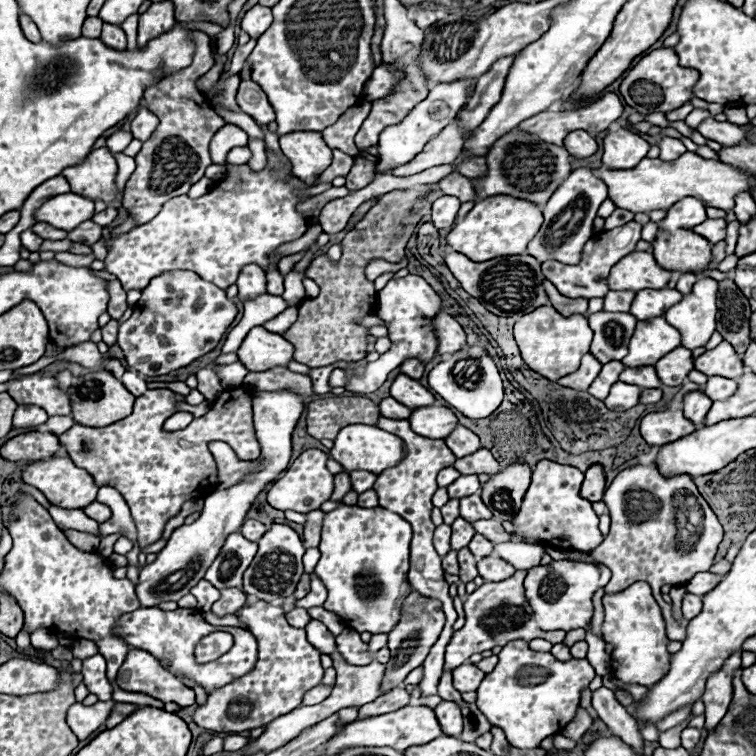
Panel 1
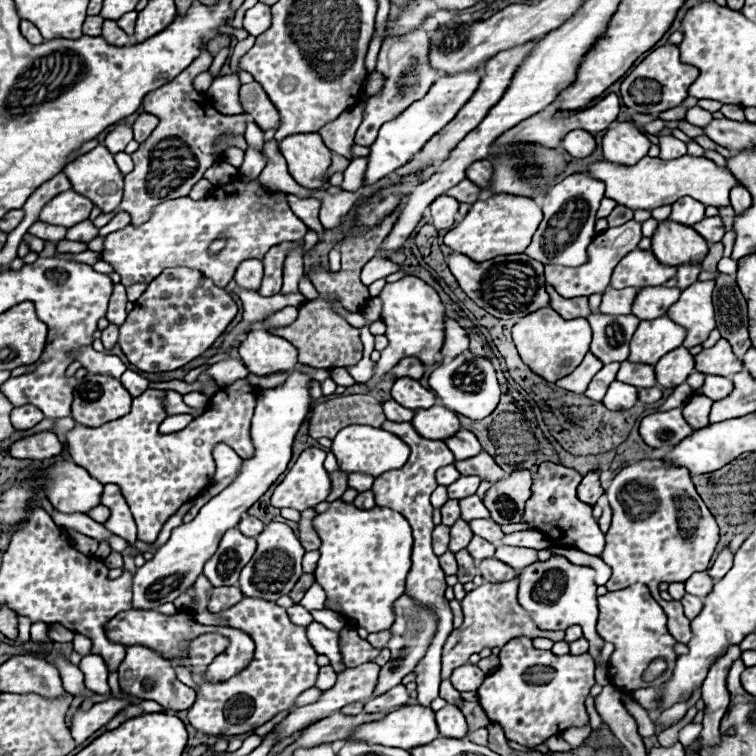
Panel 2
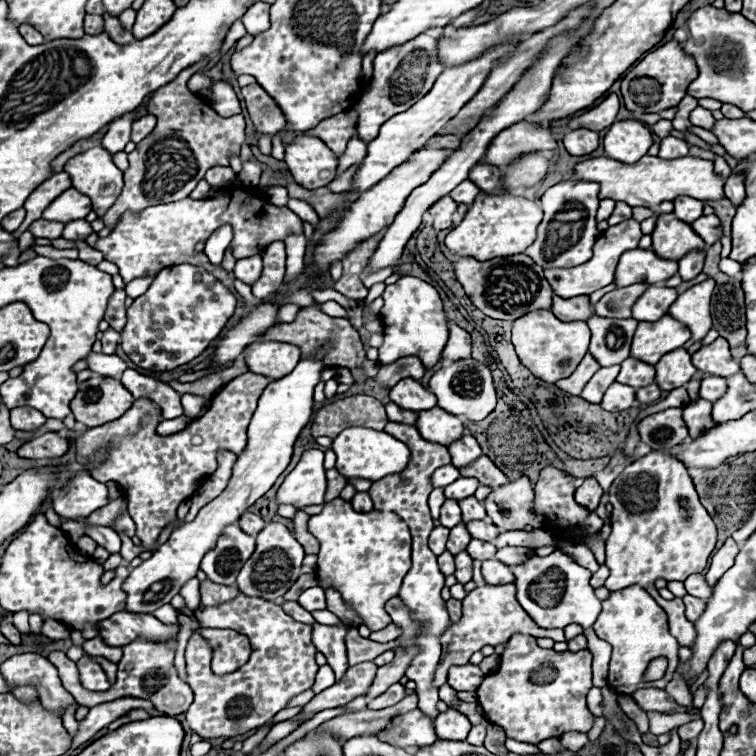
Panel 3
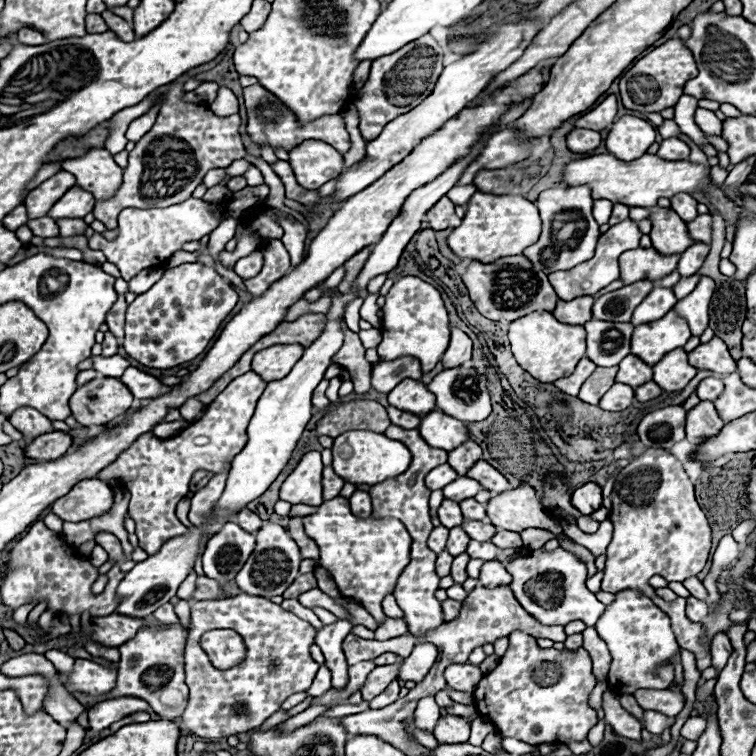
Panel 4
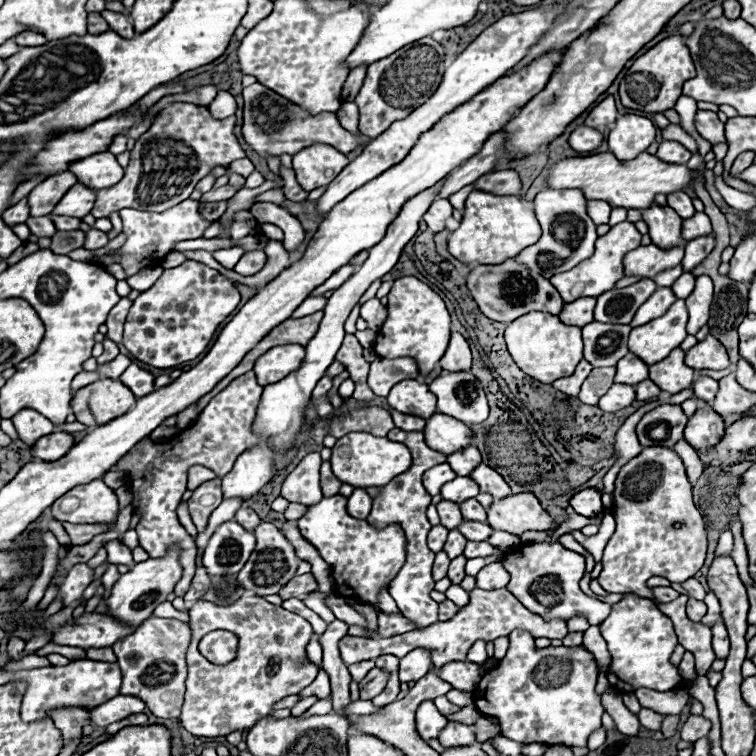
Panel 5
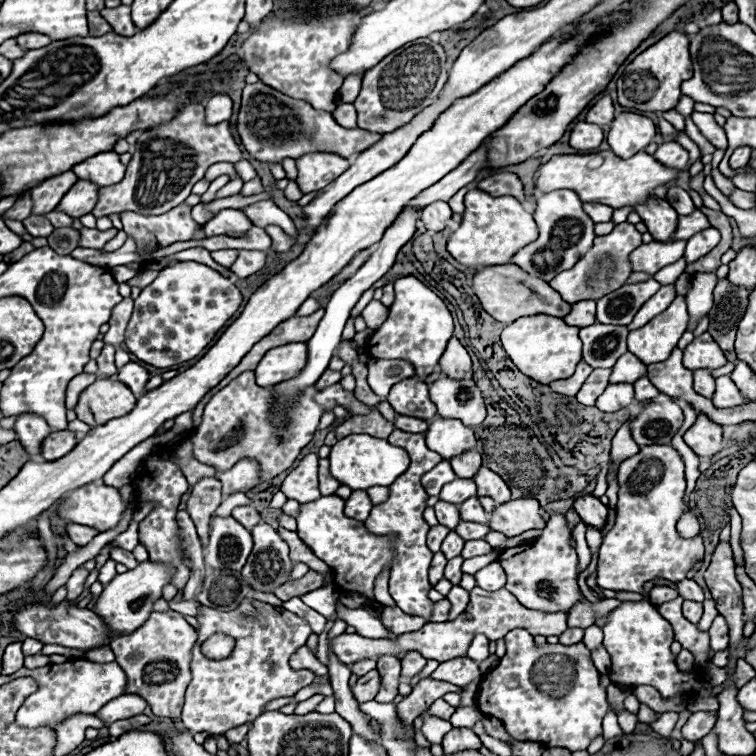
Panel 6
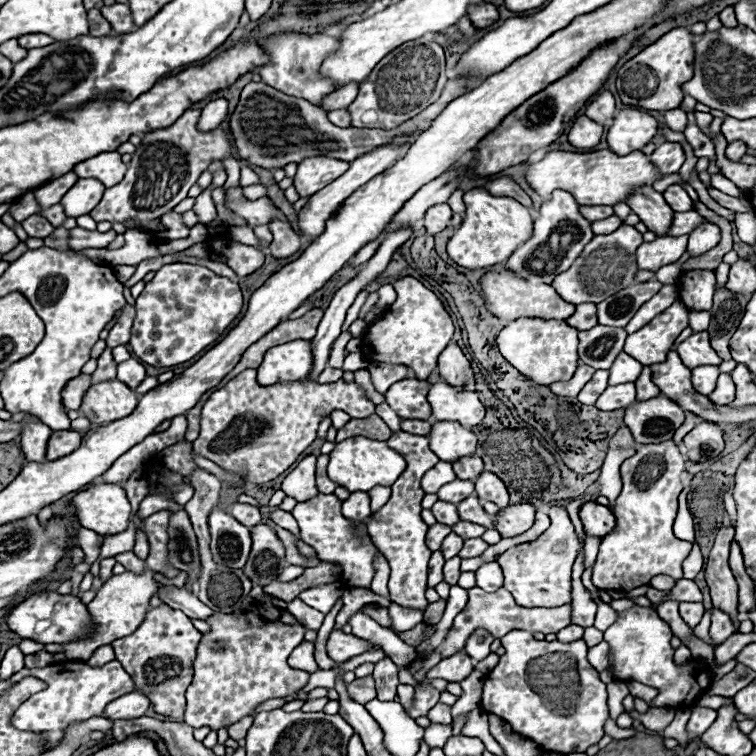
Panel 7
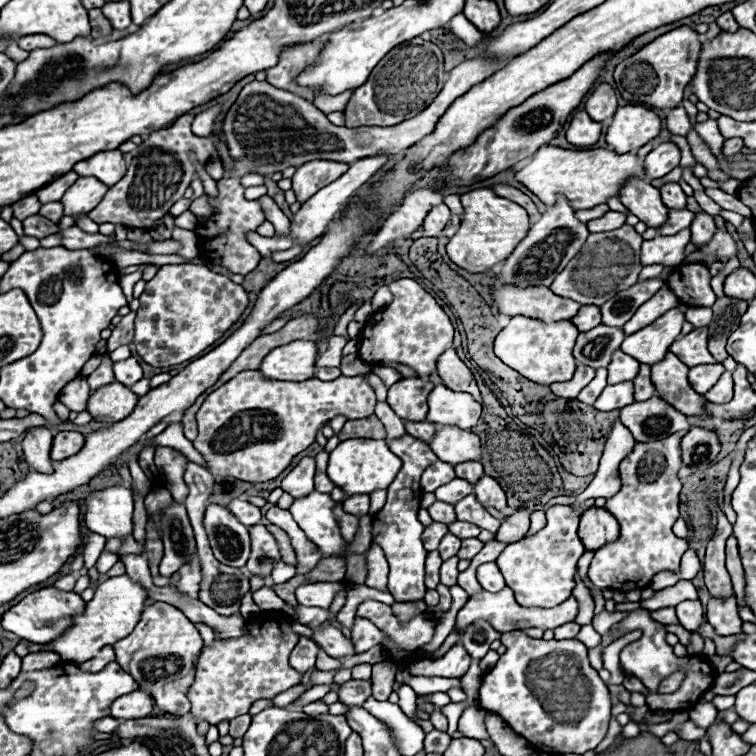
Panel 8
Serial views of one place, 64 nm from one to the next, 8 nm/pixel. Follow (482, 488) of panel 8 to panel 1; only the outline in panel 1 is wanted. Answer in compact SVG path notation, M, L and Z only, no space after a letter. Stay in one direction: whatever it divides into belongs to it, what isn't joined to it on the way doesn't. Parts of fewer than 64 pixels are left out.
M480 448L474 454L468 454L464 458L456 458L454 468L458 468L460 474L494 474L498 472L498 462L490 454L488 448Z

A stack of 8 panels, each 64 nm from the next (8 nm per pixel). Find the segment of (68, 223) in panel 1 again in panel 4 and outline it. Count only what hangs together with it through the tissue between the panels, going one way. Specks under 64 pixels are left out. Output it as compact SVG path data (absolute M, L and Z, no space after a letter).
M72 186L50 210L46 216L60 220L60 218L84 218L94 210L94 198L82 188Z

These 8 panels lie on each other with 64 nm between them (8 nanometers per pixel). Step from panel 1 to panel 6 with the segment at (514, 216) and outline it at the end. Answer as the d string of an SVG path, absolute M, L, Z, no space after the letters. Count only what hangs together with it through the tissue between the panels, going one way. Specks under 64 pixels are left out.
M470 190L466 194L466 210L462 214L460 228L448 240L448 252L464 266L494 266L508 264L510 258L526 244L538 238L538 226L530 212L514 196L490 196L482 190Z

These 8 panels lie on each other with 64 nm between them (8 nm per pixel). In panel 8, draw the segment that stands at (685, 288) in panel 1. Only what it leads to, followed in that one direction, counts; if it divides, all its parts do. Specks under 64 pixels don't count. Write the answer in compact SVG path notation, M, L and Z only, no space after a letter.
M698 212L692 226L690 226L690 230L692 230L692 244L696 248L702 248L704 244L708 244L712 240L712 236L716 232L716 224L714 224L710 214Z

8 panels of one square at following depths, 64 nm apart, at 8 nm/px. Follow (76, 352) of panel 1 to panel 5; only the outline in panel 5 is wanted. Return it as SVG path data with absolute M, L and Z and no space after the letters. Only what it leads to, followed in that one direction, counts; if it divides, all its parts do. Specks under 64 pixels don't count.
M118 354L112 362L106 362L106 364L98 364L98 372L104 376L104 378L114 378L118 380L118 376L132 364L132 360L124 354Z

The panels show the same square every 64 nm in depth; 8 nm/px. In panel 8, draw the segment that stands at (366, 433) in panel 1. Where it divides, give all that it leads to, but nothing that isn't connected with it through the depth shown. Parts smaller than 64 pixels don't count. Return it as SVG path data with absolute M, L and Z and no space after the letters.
M350 438L340 442L328 460L328 478L350 494L370 494L378 488L388 488L390 482L402 468L402 460L390 452L384 440L368 440L368 438Z

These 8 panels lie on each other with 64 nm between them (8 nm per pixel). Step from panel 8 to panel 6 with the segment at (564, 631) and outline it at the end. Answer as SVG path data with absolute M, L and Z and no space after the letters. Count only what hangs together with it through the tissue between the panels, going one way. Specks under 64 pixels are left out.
M568 628L568 630L560 636L560 644L566 644L566 646L578 644L578 642L582 642L582 636L584 636L584 630L582 630L582 628Z

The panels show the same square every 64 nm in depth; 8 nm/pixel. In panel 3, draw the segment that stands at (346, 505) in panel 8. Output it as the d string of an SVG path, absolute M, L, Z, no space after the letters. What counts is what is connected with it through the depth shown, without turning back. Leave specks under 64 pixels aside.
M356 492L356 496L352 498L354 508L358 508L358 512L370 512L372 508L372 498L368 492Z

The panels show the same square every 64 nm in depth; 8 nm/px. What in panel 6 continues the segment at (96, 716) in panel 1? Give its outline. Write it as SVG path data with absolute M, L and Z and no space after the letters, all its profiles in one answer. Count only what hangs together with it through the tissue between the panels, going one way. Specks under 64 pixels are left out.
M122 694L114 700L110 700L106 706L102 706L96 716L104 722L104 724L112 724L116 720L126 720L130 716L136 716L136 714L142 714L146 708L146 700L142 700L140 696L136 694Z

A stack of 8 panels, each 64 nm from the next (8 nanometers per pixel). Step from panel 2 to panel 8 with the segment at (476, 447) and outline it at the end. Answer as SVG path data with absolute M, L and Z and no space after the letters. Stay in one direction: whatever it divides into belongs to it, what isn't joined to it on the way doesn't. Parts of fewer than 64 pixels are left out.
M470 460L470 462L456 464L454 470L456 470L456 476L458 476L458 478L470 480L470 484L476 484L476 482L478 482L478 476L484 474L484 466L482 466L482 462L478 462L478 460Z

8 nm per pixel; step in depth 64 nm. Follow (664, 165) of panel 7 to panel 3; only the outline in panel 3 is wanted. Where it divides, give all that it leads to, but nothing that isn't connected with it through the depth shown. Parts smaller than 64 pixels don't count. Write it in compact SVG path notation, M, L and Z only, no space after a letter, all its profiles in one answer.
M666 136L662 142L660 142L660 158L664 160L674 160L674 158L682 158L682 156L688 156L688 144L680 138L674 138L674 136Z

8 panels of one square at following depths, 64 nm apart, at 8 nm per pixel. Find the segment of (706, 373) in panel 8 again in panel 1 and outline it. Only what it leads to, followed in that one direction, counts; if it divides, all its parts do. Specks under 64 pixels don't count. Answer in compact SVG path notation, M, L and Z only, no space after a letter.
M710 376L706 382L706 396L710 396L712 400L726 400L730 396L734 396L734 392L738 390L736 380L730 378L722 378L722 376Z

